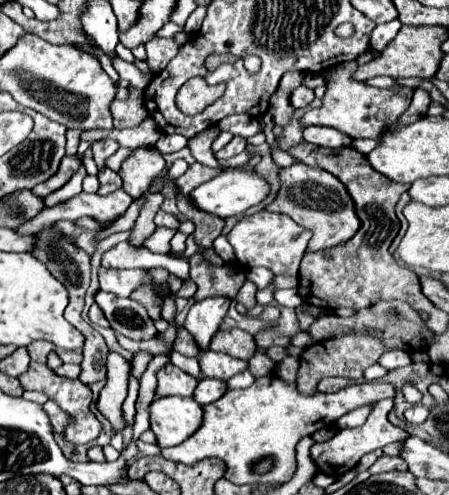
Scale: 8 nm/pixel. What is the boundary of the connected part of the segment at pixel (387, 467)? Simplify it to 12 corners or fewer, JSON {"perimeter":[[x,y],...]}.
{"perimeter":[[379,457],[371,467],[371,475],[387,471],[405,471],[401,457]]}

